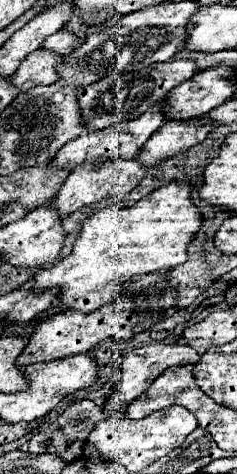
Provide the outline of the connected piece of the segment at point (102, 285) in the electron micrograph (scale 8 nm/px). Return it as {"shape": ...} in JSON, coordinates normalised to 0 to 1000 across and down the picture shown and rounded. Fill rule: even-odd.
{"shape":[[[785,382],[684,390],[540,441],[506,441],[498,432],[447,437],[354,466],[346,492],[287,542],[135,584],[135,610],[245,605],[245,631],[270,648],[388,660],[464,639],[506,618],[515,597],[565,580],[776,555],[793,546],[793,517],[844,487],[852,462],[852,449],[810,428],[810,390]]]}

